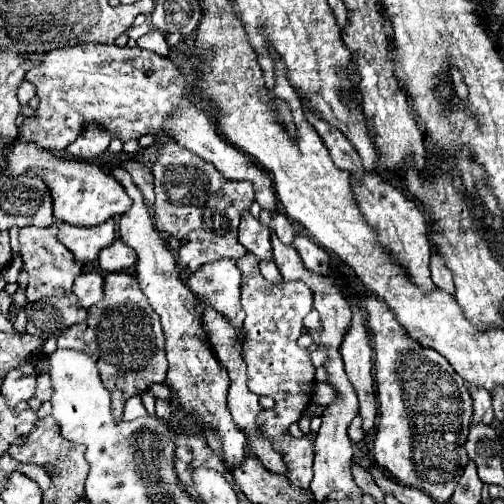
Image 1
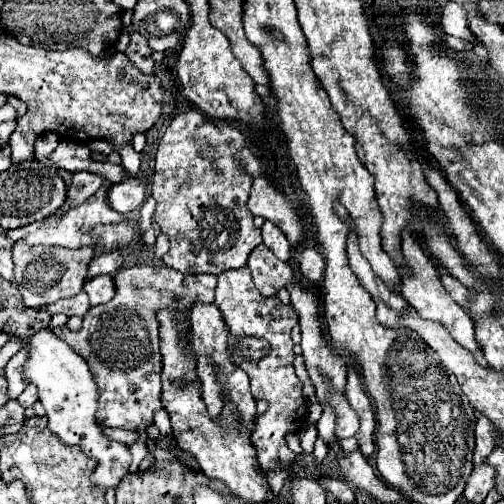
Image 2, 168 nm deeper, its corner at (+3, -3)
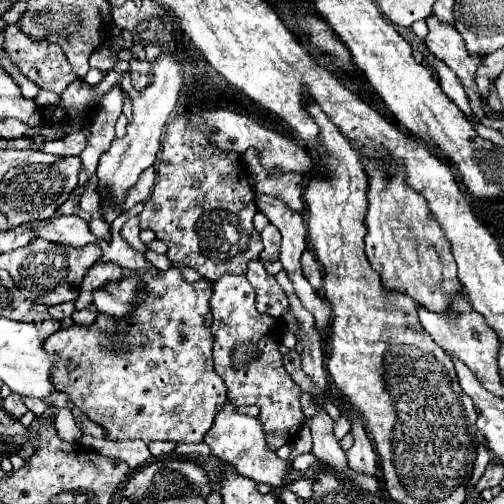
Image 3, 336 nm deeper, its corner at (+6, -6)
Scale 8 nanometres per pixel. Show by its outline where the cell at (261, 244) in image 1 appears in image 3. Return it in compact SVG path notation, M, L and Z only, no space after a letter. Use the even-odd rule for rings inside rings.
M252 260L248 264L246 278L256 290L258 312L280 320L284 316L284 312L288 310L288 298L286 298L284 290L280 288L280 284L274 280L274 276L270 276L258 260Z

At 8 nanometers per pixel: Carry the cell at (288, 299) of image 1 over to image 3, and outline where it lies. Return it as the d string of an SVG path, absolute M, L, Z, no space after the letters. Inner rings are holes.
M222 276L214 282L212 306L212 332L214 332L214 364L222 376L228 400L234 406L254 404L260 408L258 420L266 434L266 444L276 450L284 444L292 444L302 428L300 410L300 386L290 378L282 364L280 346L280 322L264 316L254 306L254 288L246 276Z

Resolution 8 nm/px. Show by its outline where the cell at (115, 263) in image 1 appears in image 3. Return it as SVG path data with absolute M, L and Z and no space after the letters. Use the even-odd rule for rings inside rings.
M96 262L88 274L82 280L82 288L80 288L80 296L76 298L76 310L82 310L86 306L92 304L92 292L98 288L104 288L110 282L118 282L122 276L122 268L116 264L104 264L104 262Z

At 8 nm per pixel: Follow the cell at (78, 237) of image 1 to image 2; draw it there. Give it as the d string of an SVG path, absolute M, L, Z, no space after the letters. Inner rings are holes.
M111 183L103 185L103 189L99 189L97 193L93 193L83 205L77 207L69 207L65 209L65 213L61 217L55 219L43 219L43 221L35 221L31 225L19 227L15 231L7 231L7 237L11 241L19 241L23 239L27 245L59 245L59 247L67 247L67 249L79 249L79 247L93 247L97 243L97 235L93 233L95 225L111 225L111 223L121 223L123 215L115 213L107 203L105 203L105 193L109 189Z

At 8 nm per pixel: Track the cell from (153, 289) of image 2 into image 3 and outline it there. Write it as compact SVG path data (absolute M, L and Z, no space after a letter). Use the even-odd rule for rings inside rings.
M178 268L160 272L160 276L142 274L140 278L148 286L148 296L140 294L140 304L134 312L130 312L130 322L100 314L90 326L74 324L46 338L44 348L52 354L58 354L58 374L64 368L64 380L56 378L56 374L54 380L58 384L58 390L66 392L76 408L80 408L90 420L94 420L106 430L108 440L138 438L146 444L154 440L198 444L212 428L216 414L228 402L224 380L214 370L212 358L212 286L208 280L200 280L196 284L184 282Z

